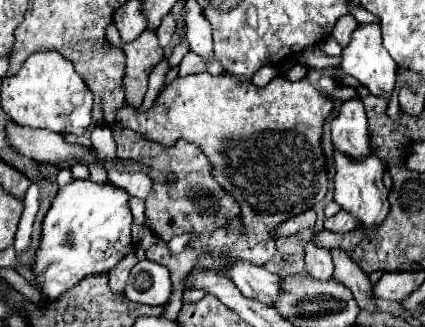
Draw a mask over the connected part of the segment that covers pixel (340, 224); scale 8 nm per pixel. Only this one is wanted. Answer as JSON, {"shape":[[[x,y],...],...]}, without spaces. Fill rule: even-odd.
{"shape":[[[342,210],[336,216],[328,218],[324,222],[324,228],[330,230],[330,232],[342,232],[342,234],[346,234],[346,232],[352,232],[356,228],[356,222],[352,222],[352,216],[344,214],[344,210]]]}

